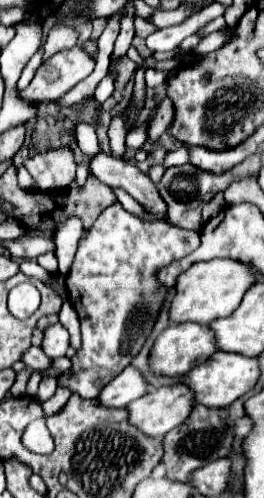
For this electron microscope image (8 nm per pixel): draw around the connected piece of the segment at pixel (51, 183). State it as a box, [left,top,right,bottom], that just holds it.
[24,147,76,193]

